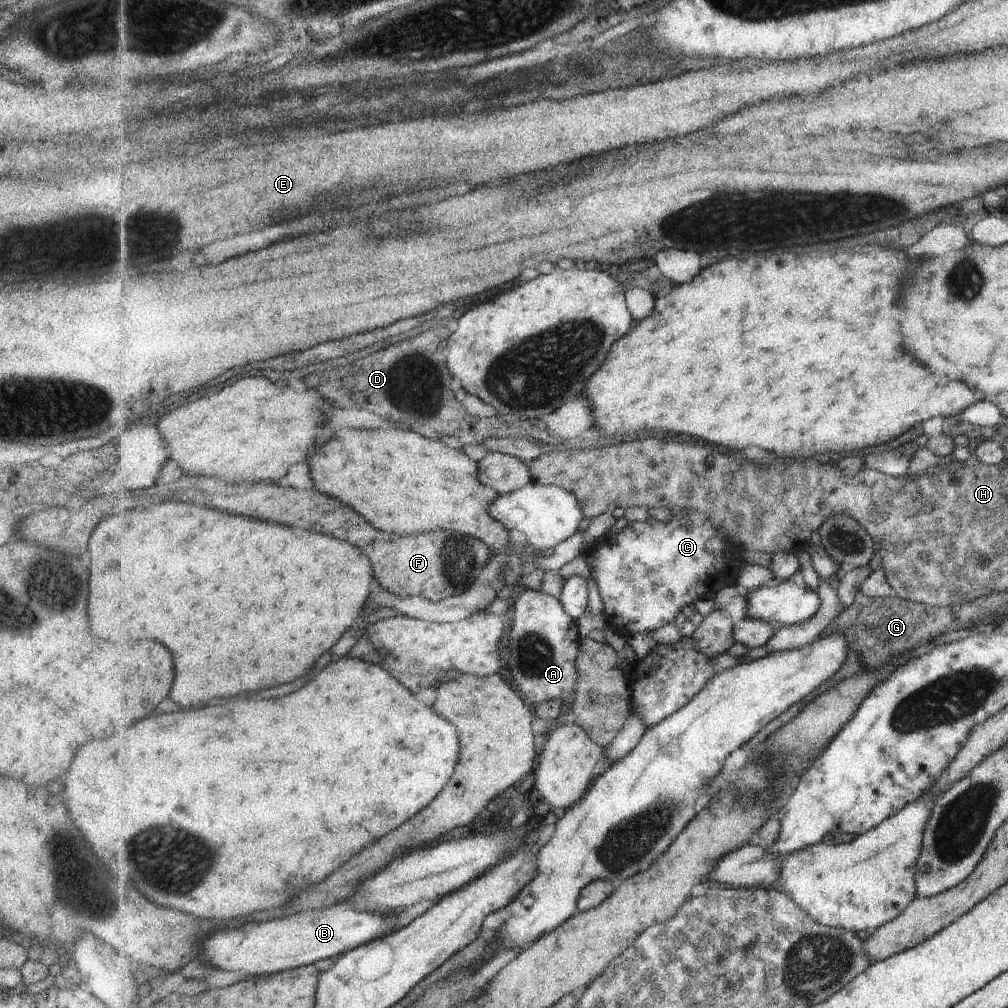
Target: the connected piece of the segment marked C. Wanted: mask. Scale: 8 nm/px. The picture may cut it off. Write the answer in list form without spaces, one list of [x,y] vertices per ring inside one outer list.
[[[677,508],[670,511],[670,521],[662,522],[651,517],[644,521],[629,521],[620,531],[611,528],[600,539],[600,545],[592,554],[591,575],[605,600],[605,614],[611,626],[624,628],[626,635],[632,631],[652,633],[675,622],[681,612],[688,611],[689,604],[703,599],[705,594],[711,594],[713,580],[717,582],[719,572],[725,572],[721,566],[727,566],[729,558],[739,558],[739,548],[733,548],[729,540],[725,540],[723,546],[723,536],[707,514],[693,508],[681,510],[684,512],[681,516],[677,514]]]

